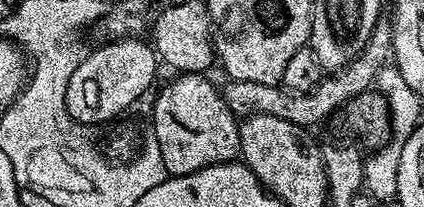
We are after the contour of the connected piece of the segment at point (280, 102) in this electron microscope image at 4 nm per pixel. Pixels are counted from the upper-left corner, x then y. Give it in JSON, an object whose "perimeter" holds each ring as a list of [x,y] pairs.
{"perimeter":[[[381,20],[374,24],[374,32],[370,36],[370,40],[366,44],[366,48],[362,48],[362,52],[354,60],[350,60],[350,64],[343,66],[341,70],[331,71],[327,76],[321,77],[316,85],[312,86],[306,92],[303,90],[285,90],[283,85],[271,86],[270,84],[253,84],[250,80],[245,82],[227,83],[228,87],[223,87],[222,93],[224,100],[232,113],[237,119],[243,120],[249,118],[252,114],[261,114],[262,116],[278,116],[282,120],[290,120],[290,124],[298,124],[305,128],[313,128],[319,124],[323,118],[328,117],[334,110],[339,111],[345,103],[351,98],[360,94],[362,91],[373,89],[376,77],[380,74],[385,66],[389,65],[392,58],[392,24],[391,21]]]}

